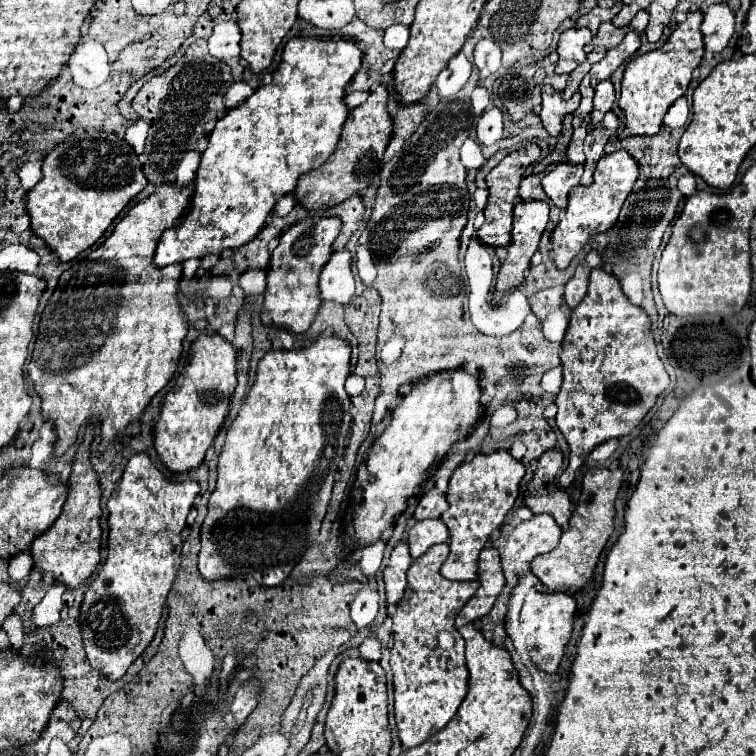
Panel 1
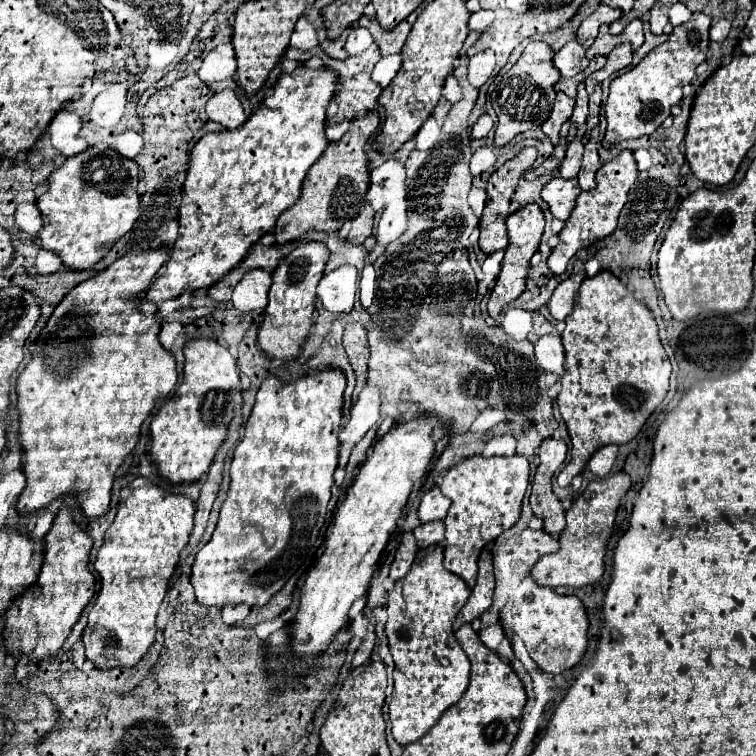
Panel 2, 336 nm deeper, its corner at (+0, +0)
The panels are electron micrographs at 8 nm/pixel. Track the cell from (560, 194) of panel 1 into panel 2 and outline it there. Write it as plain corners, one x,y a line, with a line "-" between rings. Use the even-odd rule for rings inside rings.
554,177
550,183
544,185
542,189
542,199
548,203
550,213
560,219
566,221
570,217
570,211
574,209
574,201
580,193
580,185
578,179
562,179
562,177

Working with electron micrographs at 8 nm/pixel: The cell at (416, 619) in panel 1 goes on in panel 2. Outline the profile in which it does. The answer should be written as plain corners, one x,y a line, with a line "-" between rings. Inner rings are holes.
430,545
428,549
420,549
410,573
404,579
396,581
394,589
388,593
388,601
386,601
388,621
384,629
388,635
390,653
396,665
394,691
390,701
390,727
392,727
392,737
400,745
408,745
424,737
430,731
430,727
442,717
442,713
448,707
452,707
468,687
470,661
462,651
462,647
456,643
454,631
452,631
452,623
458,611
468,601
468,597
470,597
470,587
458,575
452,575
450,571
444,569
440,545

